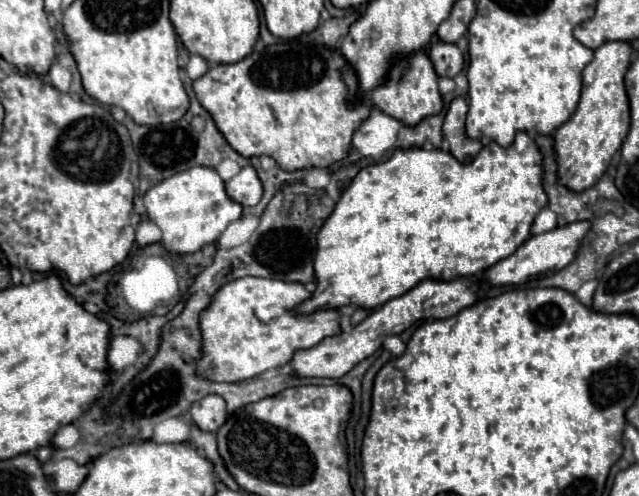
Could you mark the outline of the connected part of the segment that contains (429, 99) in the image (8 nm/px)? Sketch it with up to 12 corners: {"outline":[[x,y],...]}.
{"outline":[[424,52],[394,62],[370,92],[406,126],[442,110],[438,76]]}

